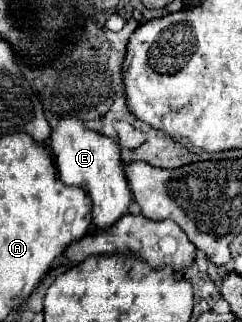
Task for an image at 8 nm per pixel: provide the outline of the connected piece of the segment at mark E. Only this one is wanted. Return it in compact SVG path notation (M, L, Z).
M65 117L53 129L51 149L55 155L59 179L65 185L75 185L75 187L81 187L89 193L91 203L93 203L93 209L91 209L93 229L109 229L115 221L119 221L123 215L129 213L129 205L133 203L133 195L127 187L119 147L113 139L109 139L101 133L89 131L75 117Z

